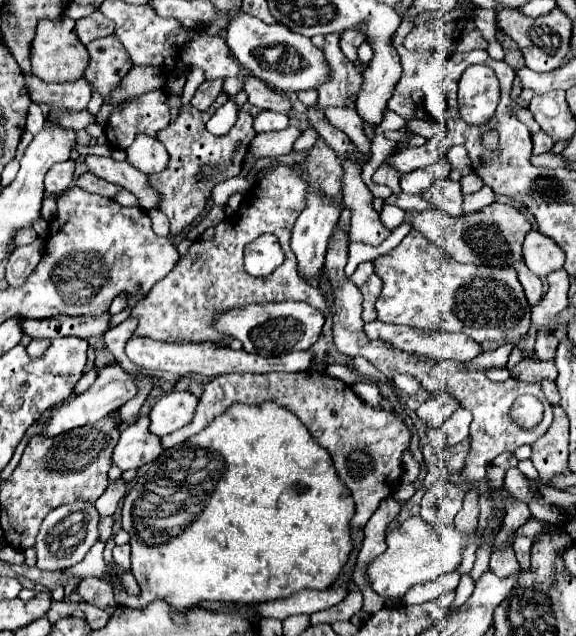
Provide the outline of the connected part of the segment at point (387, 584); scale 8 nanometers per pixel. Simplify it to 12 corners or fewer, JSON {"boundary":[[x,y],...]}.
{"boundary":[[420,517],[386,535],[366,567],[374,593],[402,597],[454,571],[476,533],[440,539]]}

